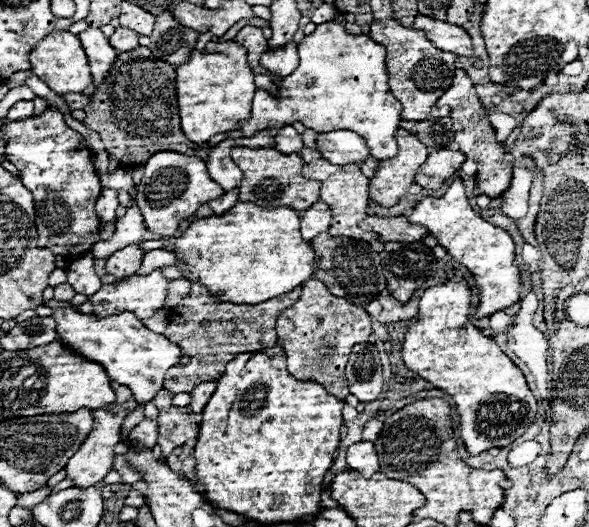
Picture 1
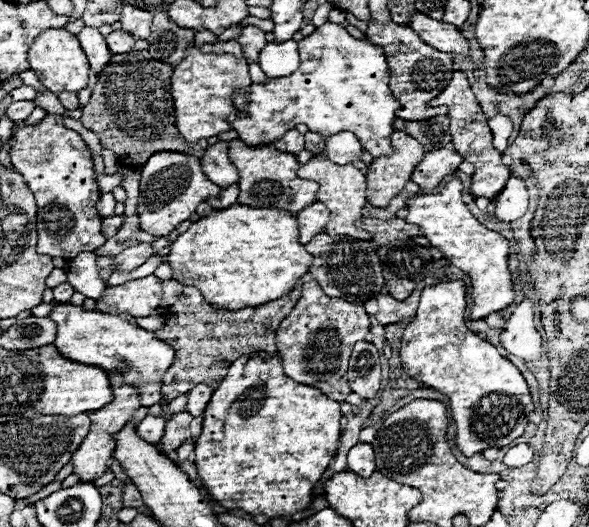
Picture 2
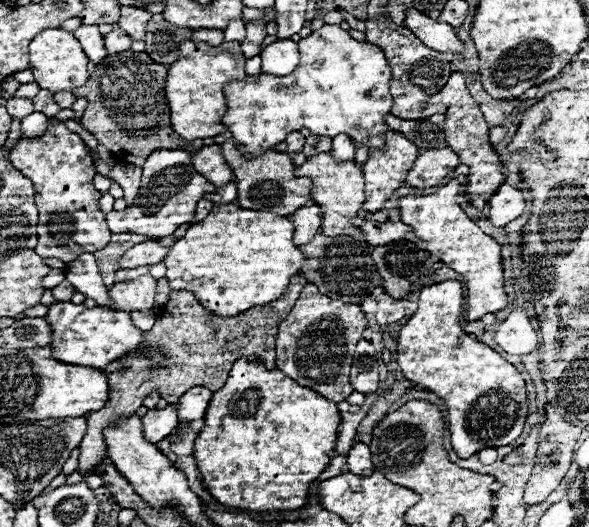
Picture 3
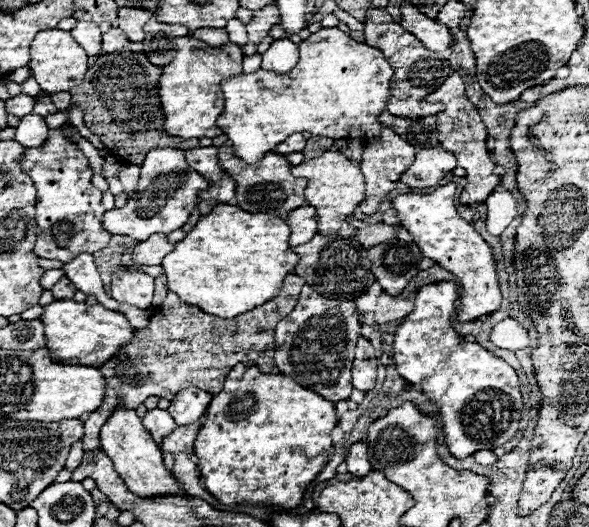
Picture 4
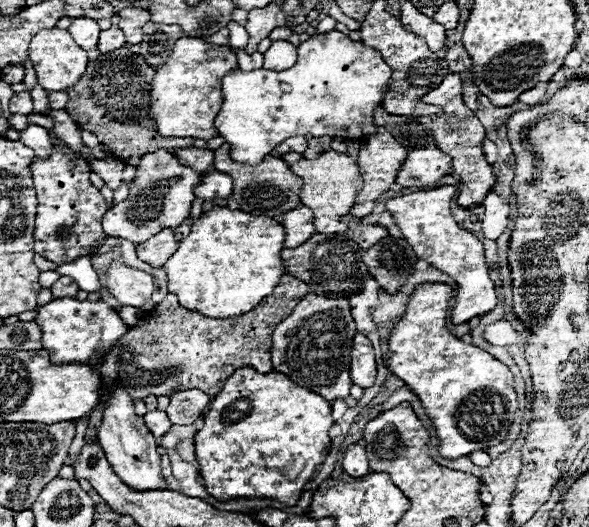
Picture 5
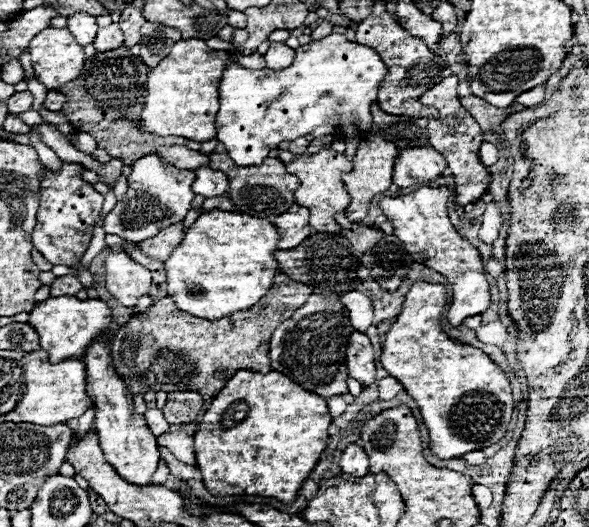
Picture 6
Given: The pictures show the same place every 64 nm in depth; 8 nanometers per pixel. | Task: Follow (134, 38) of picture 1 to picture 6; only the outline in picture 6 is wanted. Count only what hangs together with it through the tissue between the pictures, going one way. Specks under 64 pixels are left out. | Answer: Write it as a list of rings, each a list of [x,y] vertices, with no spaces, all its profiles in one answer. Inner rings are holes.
[[[110,24],[110,26],[98,30],[94,46],[98,52],[106,52],[106,50],[120,48],[122,42],[124,42],[124,36],[122,36],[122,30],[118,28],[118,24]]]

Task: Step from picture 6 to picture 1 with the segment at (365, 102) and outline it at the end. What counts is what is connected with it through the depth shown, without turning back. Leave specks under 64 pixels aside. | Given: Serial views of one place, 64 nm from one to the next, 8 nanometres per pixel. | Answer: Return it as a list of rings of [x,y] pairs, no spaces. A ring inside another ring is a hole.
[[[324,22],[324,24],[318,24],[316,30],[298,44],[298,56],[300,56],[300,66],[282,80],[282,86],[278,88],[278,92],[280,92],[278,98],[270,96],[266,90],[256,92],[254,102],[252,102],[252,118],[242,122],[242,126],[240,126],[244,136],[254,136],[258,130],[266,130],[266,128],[280,130],[282,126],[288,126],[294,122],[302,122],[306,128],[312,128],[316,132],[346,128],[346,130],[358,132],[366,140],[370,154],[374,158],[378,158],[378,160],[394,158],[394,154],[398,154],[398,144],[396,144],[394,136],[402,122],[402,118],[400,118],[402,104],[392,96],[392,92],[388,88],[384,46],[374,42],[366,34],[360,34],[360,36],[348,34],[342,24]]]

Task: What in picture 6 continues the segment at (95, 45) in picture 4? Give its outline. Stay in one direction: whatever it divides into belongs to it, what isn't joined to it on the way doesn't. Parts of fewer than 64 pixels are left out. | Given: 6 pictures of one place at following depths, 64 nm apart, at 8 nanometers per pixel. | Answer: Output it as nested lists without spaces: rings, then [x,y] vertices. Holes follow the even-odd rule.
[[[78,12],[78,14],[68,16],[68,30],[72,32],[72,36],[76,38],[76,42],[80,46],[88,46],[96,38],[98,24],[96,24],[94,16],[90,16],[86,12]]]

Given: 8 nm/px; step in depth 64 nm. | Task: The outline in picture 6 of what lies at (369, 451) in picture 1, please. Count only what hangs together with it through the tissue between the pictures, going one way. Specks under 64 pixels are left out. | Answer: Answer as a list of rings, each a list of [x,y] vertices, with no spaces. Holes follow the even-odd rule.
[[[350,444],[340,458],[340,468],[342,468],[342,472],[352,474],[356,478],[362,478],[364,474],[368,474],[368,456],[366,456],[364,448]]]

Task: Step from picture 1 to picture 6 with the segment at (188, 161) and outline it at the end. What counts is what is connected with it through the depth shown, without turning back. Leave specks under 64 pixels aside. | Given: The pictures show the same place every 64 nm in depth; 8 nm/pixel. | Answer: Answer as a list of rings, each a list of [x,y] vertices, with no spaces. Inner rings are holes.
[[[148,154],[132,164],[132,174],[128,176],[128,192],[124,200],[120,200],[110,214],[104,218],[104,232],[122,236],[128,242],[142,242],[146,238],[152,238],[162,228],[180,224],[188,210],[192,208],[194,192],[194,172],[190,170],[178,170],[176,166],[170,166],[166,160],[162,160],[158,154]]]

